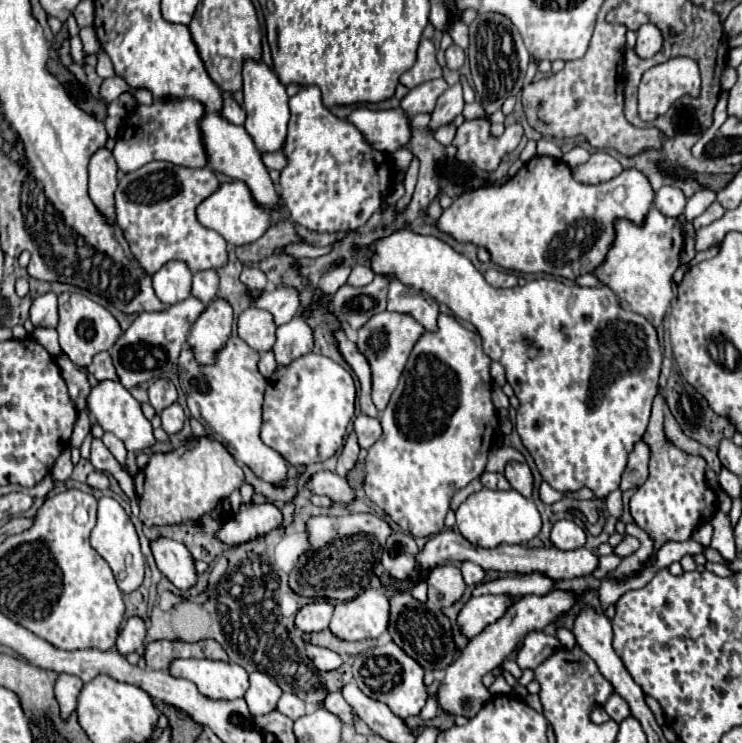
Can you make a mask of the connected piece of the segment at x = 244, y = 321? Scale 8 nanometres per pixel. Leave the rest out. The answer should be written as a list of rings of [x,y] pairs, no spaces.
[[[250,306],[238,318],[238,336],[258,352],[272,350],[276,342],[274,316],[268,310]]]

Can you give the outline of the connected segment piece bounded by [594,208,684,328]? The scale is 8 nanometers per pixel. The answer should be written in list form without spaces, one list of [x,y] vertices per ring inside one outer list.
[[[652,208],[644,228],[636,228],[626,220],[616,222],[616,240],[606,262],[594,272],[606,286],[610,286],[624,308],[642,314],[652,326],[662,326],[662,320],[672,304],[672,274],[680,266],[680,252],[684,248],[682,224],[678,218],[668,218]]]

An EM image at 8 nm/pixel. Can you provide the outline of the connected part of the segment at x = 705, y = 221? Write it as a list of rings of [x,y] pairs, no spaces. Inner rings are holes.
[[[712,204],[702,216],[698,216],[696,220],[694,220],[694,228],[702,228],[702,226],[708,226],[710,222],[714,222],[714,220],[718,220],[720,216],[724,216],[724,208],[720,206],[720,204]]]

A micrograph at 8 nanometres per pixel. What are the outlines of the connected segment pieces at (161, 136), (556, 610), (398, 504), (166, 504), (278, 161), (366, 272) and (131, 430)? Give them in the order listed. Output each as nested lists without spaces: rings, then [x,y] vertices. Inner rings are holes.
[[[192,98],[168,100],[168,102],[154,102],[152,106],[138,106],[134,118],[146,118],[148,122],[136,128],[132,134],[126,134],[116,140],[114,158],[122,172],[134,172],[136,168],[148,164],[150,160],[168,160],[172,164],[188,166],[188,168],[202,168],[206,166],[206,152],[200,138],[200,116],[204,108],[200,102]]]
[[[552,590],[544,596],[522,596],[508,612],[502,616],[492,628],[486,628],[480,636],[474,636],[470,644],[462,650],[460,658],[446,668],[446,676],[438,686],[438,706],[442,712],[452,716],[476,716],[484,704],[492,698],[488,688],[482,684],[482,676],[492,668],[500,666],[502,660],[518,648],[518,642],[532,630],[542,630],[546,624],[554,622],[558,616],[568,612],[574,604],[574,596],[570,592]]]
[[[440,314],[438,330],[424,332],[416,342],[398,388],[392,392],[392,398],[380,416],[384,432],[368,448],[364,492],[414,538],[438,534],[444,528],[444,518],[452,496],[468,482],[484,474],[488,458],[486,444],[490,444],[498,426],[498,414],[490,398],[490,364],[492,360],[484,354],[480,336],[460,326],[452,316]]]
[[[192,438],[188,444],[168,454],[156,452],[148,466],[136,474],[134,488],[140,502],[138,518],[144,526],[198,522],[240,488],[242,482],[242,468],[220,442],[212,438]]]
[[[276,152],[276,154],[264,154],[262,160],[264,160],[264,164],[266,164],[268,168],[274,168],[274,170],[282,170],[282,168],[286,166],[286,162],[288,162],[288,158],[286,158],[282,152]]]
[[[352,266],[352,272],[348,276],[348,284],[350,286],[366,286],[374,280],[372,270],[368,266]]]
[[[104,380],[96,388],[92,388],[92,392],[88,396],[88,412],[94,416],[94,420],[106,432],[116,434],[126,444],[128,452],[142,452],[142,450],[146,450],[146,448],[150,448],[150,446],[156,444],[150,420],[142,414],[142,408],[136,402],[136,398],[120,382]]]

